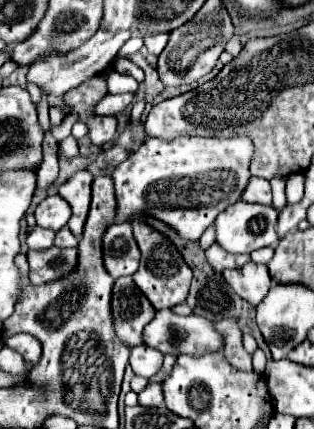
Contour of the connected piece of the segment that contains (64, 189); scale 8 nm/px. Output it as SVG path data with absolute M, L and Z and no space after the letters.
M88 169L76 171L66 183L58 187L58 193L62 199L66 199L72 207L72 217L68 221L68 227L76 239L82 237L88 207L90 207L90 185L92 185L92 173Z

